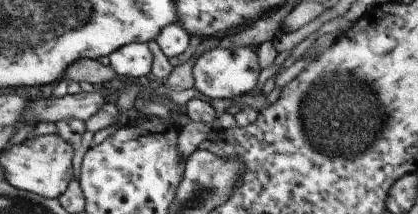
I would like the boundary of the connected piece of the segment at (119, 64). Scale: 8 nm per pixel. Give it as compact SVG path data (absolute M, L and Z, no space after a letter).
M130 43L111 53L109 59L120 77L140 79L153 73L153 53L149 43Z

